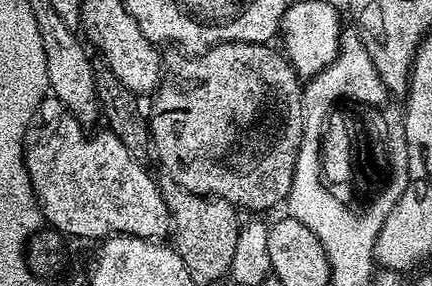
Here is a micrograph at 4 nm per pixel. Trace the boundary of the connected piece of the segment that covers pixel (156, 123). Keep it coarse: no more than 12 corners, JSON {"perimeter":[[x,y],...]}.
{"perimeter":[[225,41],[155,89],[150,143],[198,196],[286,201],[303,84]]}

